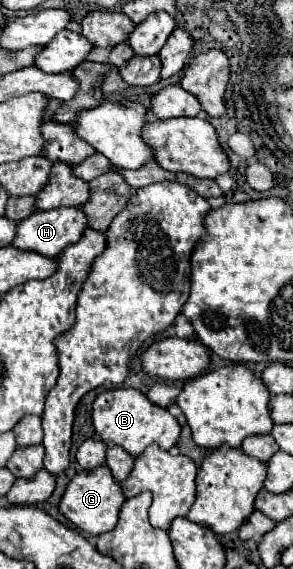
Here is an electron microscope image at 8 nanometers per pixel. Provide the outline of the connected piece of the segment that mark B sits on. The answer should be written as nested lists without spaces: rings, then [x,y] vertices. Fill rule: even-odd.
[[[109,389],[95,397],[91,405],[91,421],[95,433],[111,447],[119,445],[129,455],[137,457],[145,451],[147,445],[157,443],[161,449],[171,449],[179,439],[179,423],[177,419],[163,407],[153,405],[141,391],[137,389]]]

